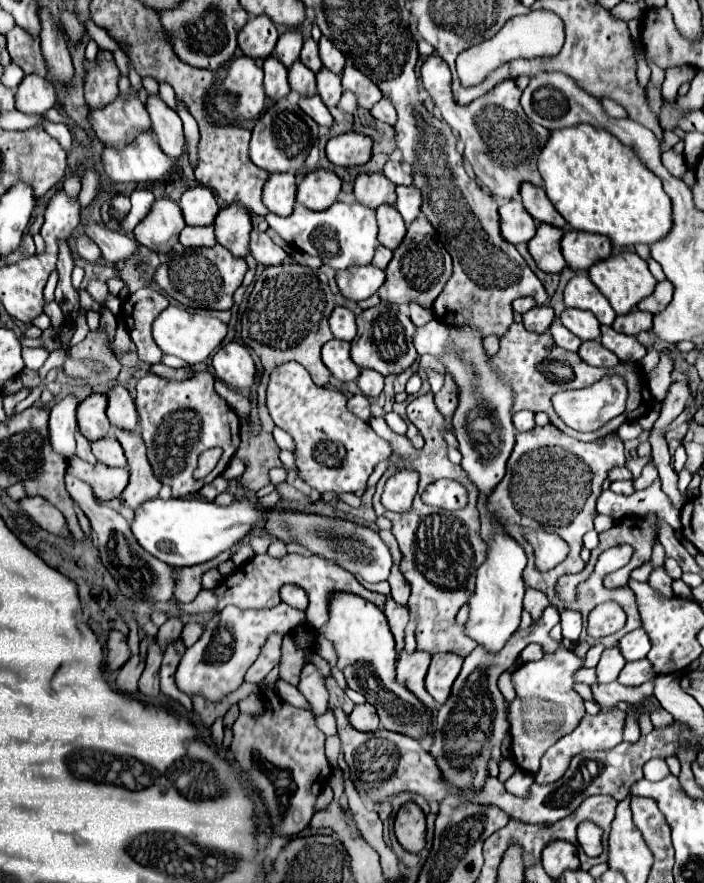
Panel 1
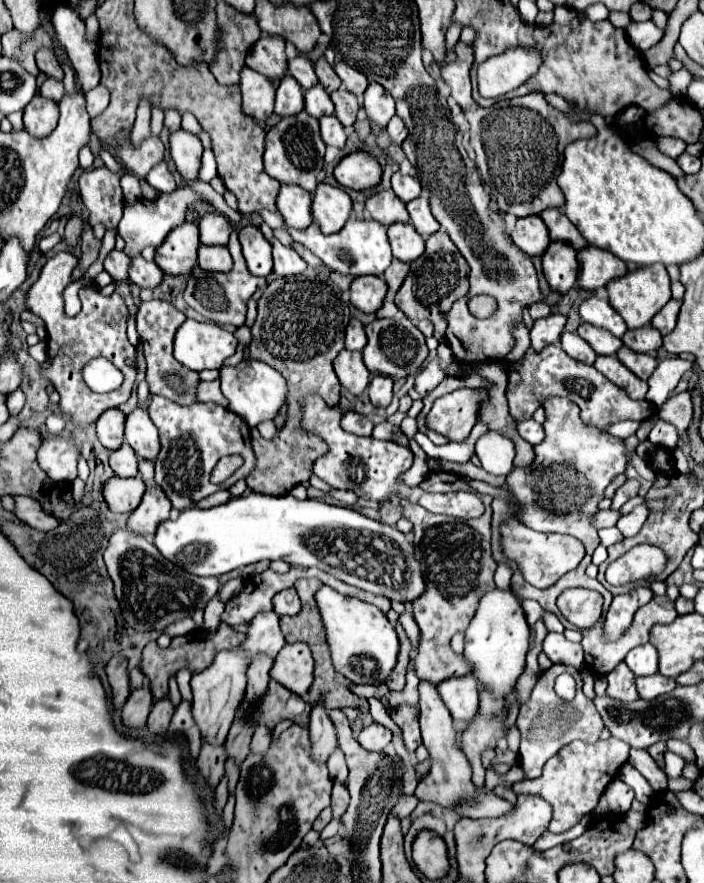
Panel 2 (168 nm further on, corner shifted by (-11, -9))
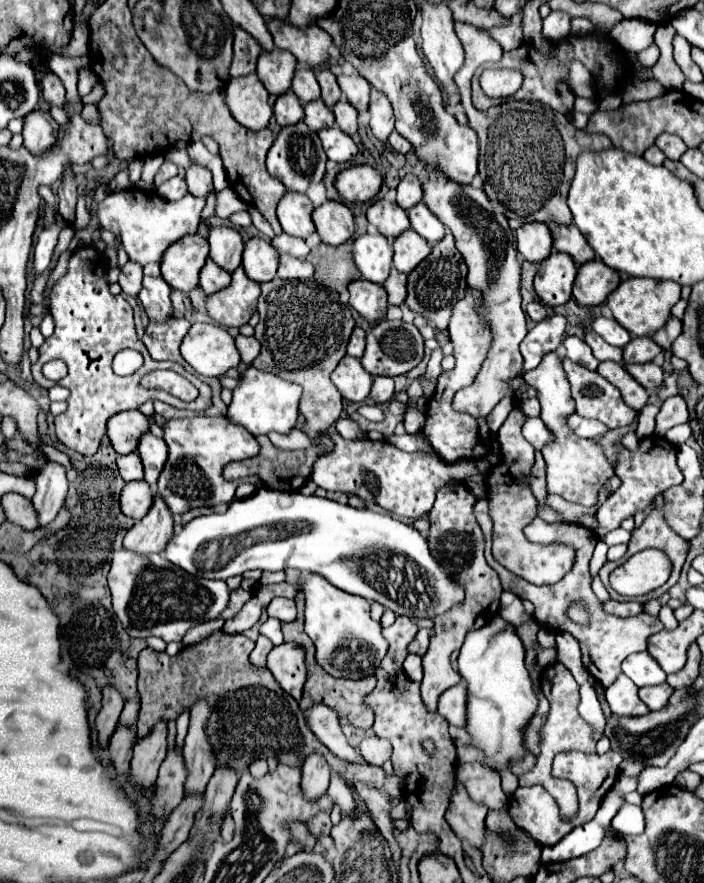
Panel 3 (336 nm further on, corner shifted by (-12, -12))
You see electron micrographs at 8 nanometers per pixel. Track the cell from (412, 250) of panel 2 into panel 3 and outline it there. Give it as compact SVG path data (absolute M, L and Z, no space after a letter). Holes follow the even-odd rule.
M406 230L394 240L394 266L398 272L412 272L430 254L428 242L414 230Z

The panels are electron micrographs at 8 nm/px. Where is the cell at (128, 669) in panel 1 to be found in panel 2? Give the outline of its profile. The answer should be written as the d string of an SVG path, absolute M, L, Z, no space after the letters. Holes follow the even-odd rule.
M145 679L145 683L139 689L131 691L127 703L121 709L123 725L125 727L143 727L147 723L151 703L153 703L153 697L151 697L151 689L149 689L149 681Z

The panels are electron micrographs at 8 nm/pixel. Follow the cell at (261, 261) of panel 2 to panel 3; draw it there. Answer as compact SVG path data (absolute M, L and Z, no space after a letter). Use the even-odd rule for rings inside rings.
M250 238L244 244L244 260L242 266L246 276L254 282L262 284L276 276L278 270L278 252L264 238Z

